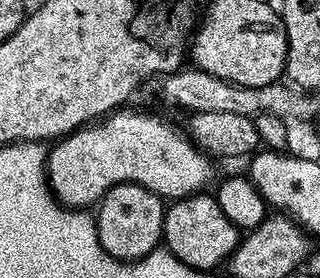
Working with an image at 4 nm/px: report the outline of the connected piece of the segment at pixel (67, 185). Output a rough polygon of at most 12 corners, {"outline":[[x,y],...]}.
{"outline":[[116,110],[50,149],[76,210],[118,184],[194,196],[212,161],[186,131]]}

